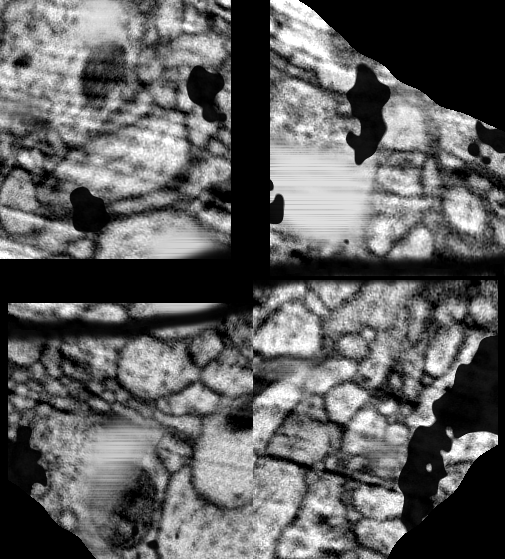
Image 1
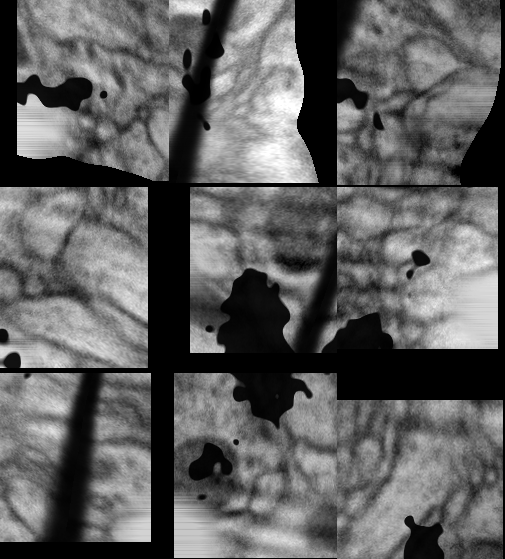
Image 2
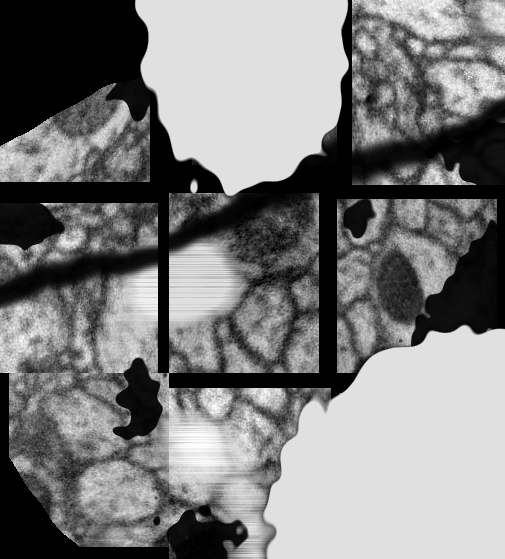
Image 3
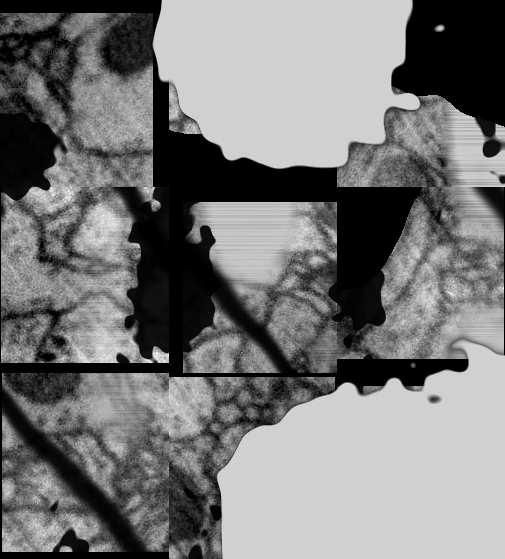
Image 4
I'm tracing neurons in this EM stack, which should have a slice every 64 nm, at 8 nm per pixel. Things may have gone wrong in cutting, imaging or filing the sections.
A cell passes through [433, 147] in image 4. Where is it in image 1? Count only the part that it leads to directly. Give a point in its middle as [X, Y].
[402, 127]

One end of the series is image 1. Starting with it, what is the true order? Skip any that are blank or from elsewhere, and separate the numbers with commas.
1, 2, 3, 4

